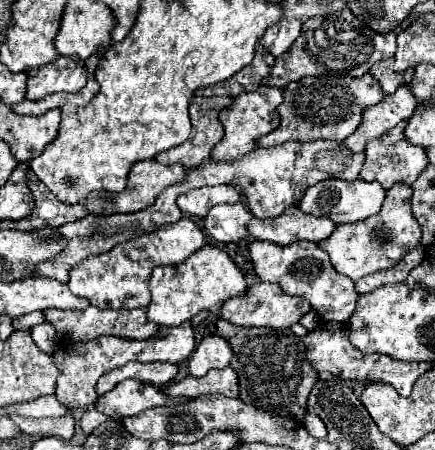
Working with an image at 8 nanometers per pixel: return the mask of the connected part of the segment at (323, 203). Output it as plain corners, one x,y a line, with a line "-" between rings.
323,180
311,188
305,190
303,200
299,202
299,208
305,214
313,216
327,216
335,224
345,224
345,222
359,222
365,220
381,210
381,204
385,200
385,190
381,188
379,182
365,182
365,180
355,180
355,182
345,182
345,180

